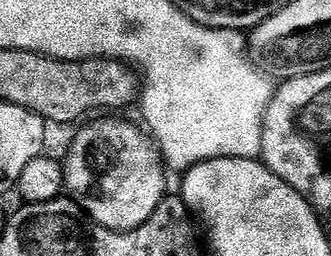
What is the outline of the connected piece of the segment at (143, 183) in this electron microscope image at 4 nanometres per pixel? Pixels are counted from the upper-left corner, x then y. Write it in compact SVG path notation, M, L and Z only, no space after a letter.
M92 122L83 126L77 129L76 139L62 162L67 193L95 225L105 226L107 230L137 230L166 196L165 159L155 141L143 129L140 131L128 122Z

